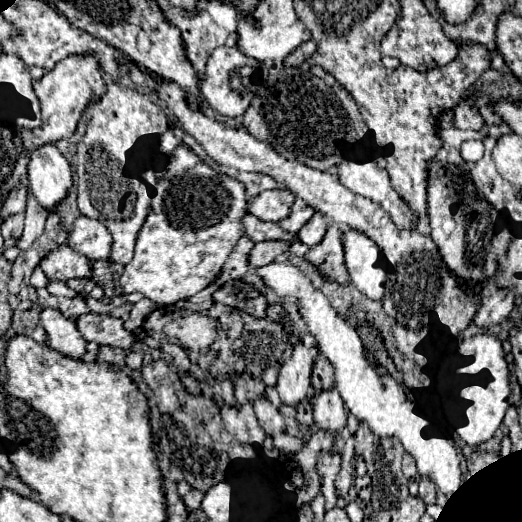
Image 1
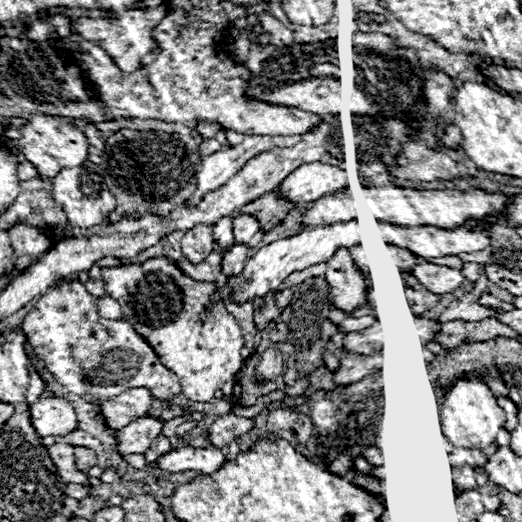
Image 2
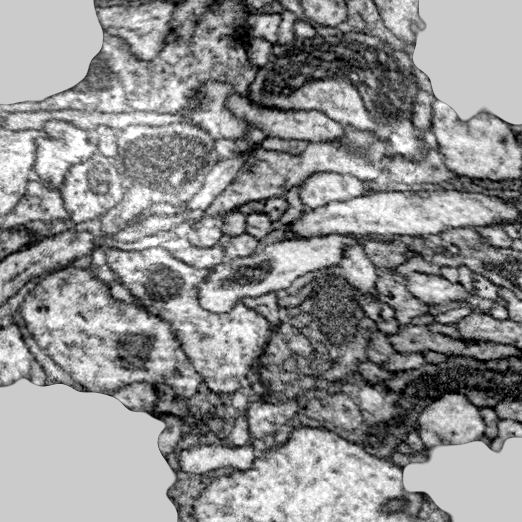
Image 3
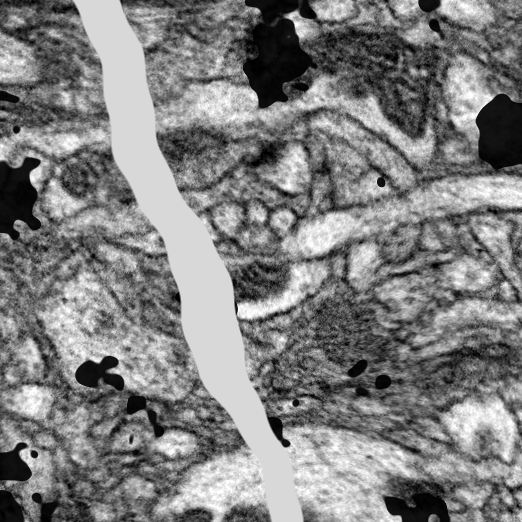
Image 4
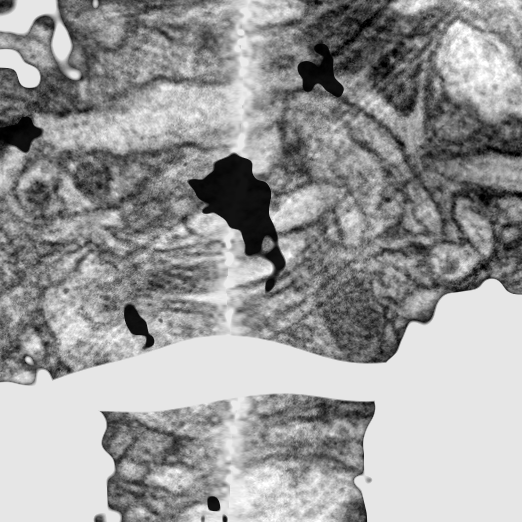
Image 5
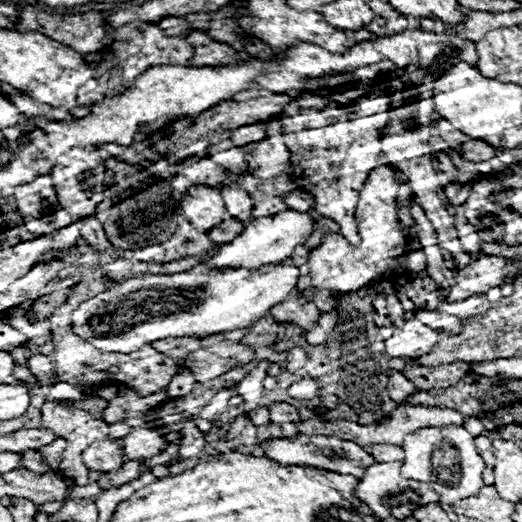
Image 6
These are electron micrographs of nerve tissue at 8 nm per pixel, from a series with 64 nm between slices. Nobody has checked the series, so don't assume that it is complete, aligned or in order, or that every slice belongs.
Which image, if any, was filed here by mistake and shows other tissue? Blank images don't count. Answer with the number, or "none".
none

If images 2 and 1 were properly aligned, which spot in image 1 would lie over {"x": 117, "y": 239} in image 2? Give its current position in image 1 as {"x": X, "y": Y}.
{"x": 220, "y": 137}

